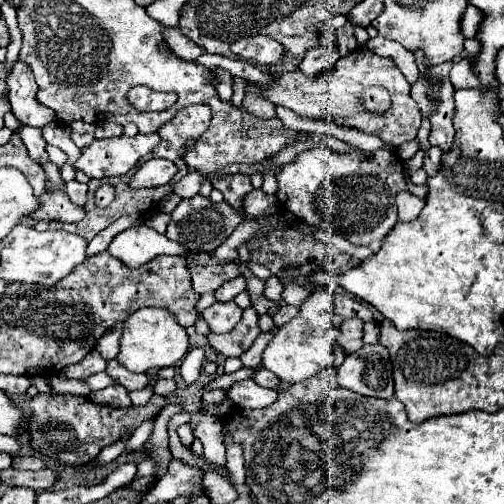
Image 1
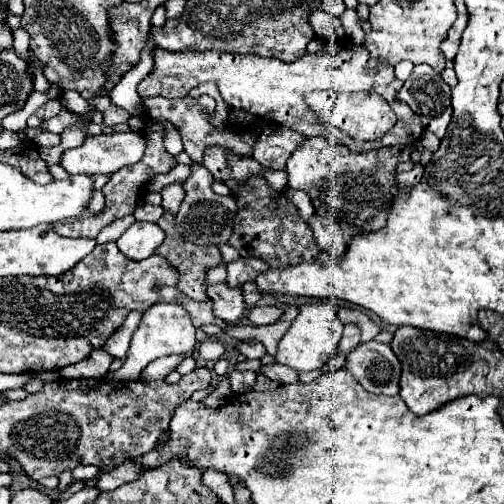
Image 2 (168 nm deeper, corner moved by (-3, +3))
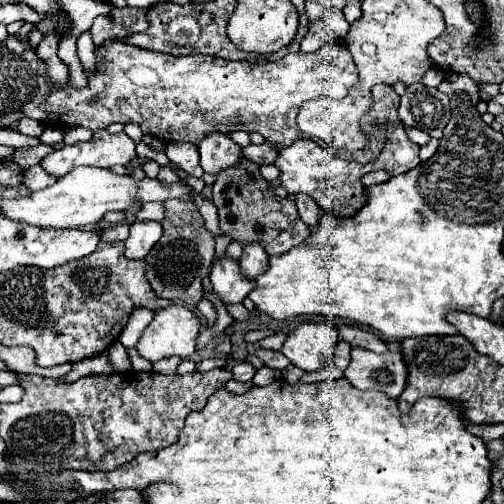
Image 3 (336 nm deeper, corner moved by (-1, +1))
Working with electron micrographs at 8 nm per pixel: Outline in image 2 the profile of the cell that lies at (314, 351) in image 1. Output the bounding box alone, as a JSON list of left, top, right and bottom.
[275,300,343,372]

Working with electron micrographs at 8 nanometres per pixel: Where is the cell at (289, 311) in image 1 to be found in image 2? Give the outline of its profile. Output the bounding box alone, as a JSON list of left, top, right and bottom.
[249,306,283,326]

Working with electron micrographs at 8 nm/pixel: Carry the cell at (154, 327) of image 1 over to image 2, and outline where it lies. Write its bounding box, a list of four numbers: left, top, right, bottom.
[107,304,195,382]

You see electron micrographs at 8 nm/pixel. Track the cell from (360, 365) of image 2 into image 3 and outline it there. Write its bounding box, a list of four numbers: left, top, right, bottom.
[345,348,407,398]

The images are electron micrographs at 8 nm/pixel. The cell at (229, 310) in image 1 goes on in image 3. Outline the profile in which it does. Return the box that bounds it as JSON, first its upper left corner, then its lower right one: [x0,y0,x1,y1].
[209,254,255,304]

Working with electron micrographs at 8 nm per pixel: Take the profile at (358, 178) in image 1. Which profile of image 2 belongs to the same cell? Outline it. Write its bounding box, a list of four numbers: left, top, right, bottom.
[285,136,401,240]

